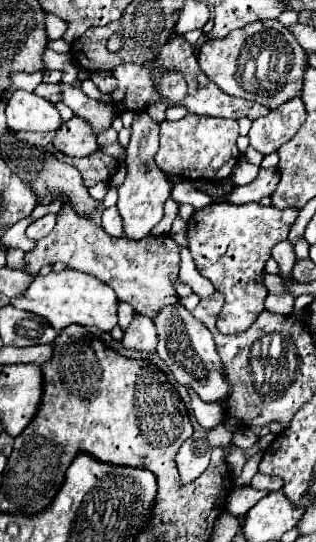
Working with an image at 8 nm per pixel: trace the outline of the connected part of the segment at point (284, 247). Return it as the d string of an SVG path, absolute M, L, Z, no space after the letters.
M282 240L278 244L274 244L272 248L272 258L278 262L280 266L280 276L284 280L292 278L290 276L290 268L294 266L294 260L296 260L296 254L294 254L294 246L290 244L290 240Z

